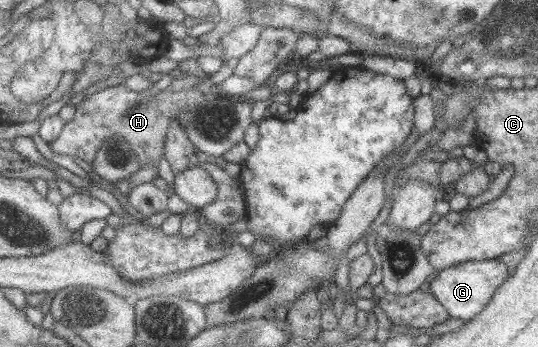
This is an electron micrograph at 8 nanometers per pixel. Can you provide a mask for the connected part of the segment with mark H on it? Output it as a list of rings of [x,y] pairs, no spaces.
[[[123,84],[112,85],[88,95],[75,106],[72,119],[68,120],[61,132],[48,143],[50,152],[56,155],[76,156],[91,163],[104,140],[119,135],[125,139],[140,168],[145,165],[158,166],[164,156],[164,142],[169,122],[172,119],[186,134],[188,141],[201,153],[214,156],[217,160],[233,145],[242,141],[246,127],[254,121],[250,118],[253,102],[245,96],[222,96],[216,88],[204,94],[196,87],[186,91],[150,91],[135,93]]]

